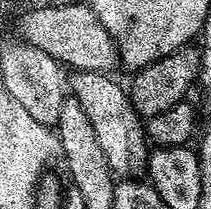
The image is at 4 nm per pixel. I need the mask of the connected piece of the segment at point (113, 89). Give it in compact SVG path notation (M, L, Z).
M75 72L69 80L71 94L80 101L95 130L96 141L108 160L109 169L120 179L137 178L149 166L150 143L146 137L145 122L130 101L129 92L105 72Z

